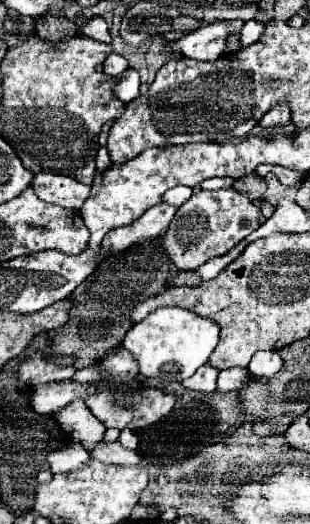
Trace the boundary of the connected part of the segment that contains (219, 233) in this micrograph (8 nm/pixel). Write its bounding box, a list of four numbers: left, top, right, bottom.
[164,188,260,270]

